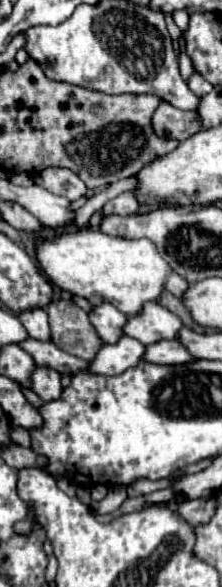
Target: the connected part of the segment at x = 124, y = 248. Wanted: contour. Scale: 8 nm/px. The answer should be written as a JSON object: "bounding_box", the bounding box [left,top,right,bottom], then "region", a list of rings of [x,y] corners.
{"bounding_box":[37,230,173,316],"region":[[[77,230],[65,236],[55,236],[55,240],[43,242],[37,246],[37,260],[43,270],[43,274],[61,290],[69,290],[75,296],[87,298],[93,306],[99,304],[115,304],[123,314],[127,316],[137,316],[143,310],[145,302],[157,302],[165,290],[167,278],[173,274],[173,268],[159,256],[155,244],[147,238],[141,240],[125,240],[125,238],[115,238],[107,236],[101,230]]]}

